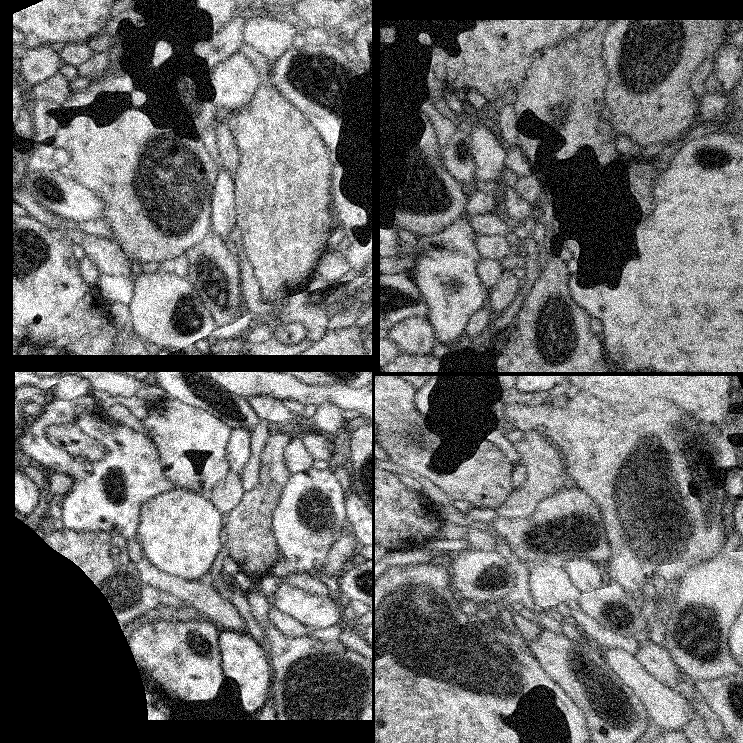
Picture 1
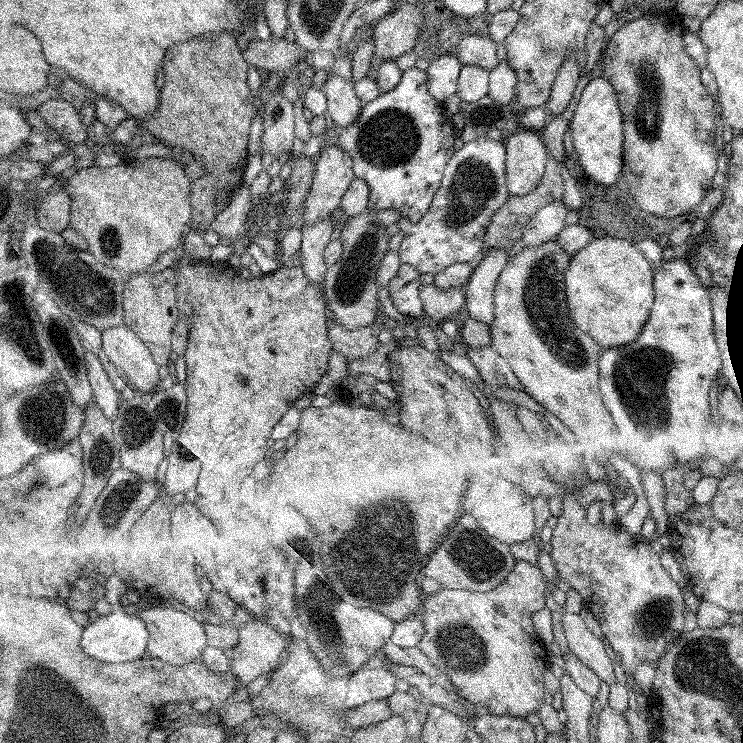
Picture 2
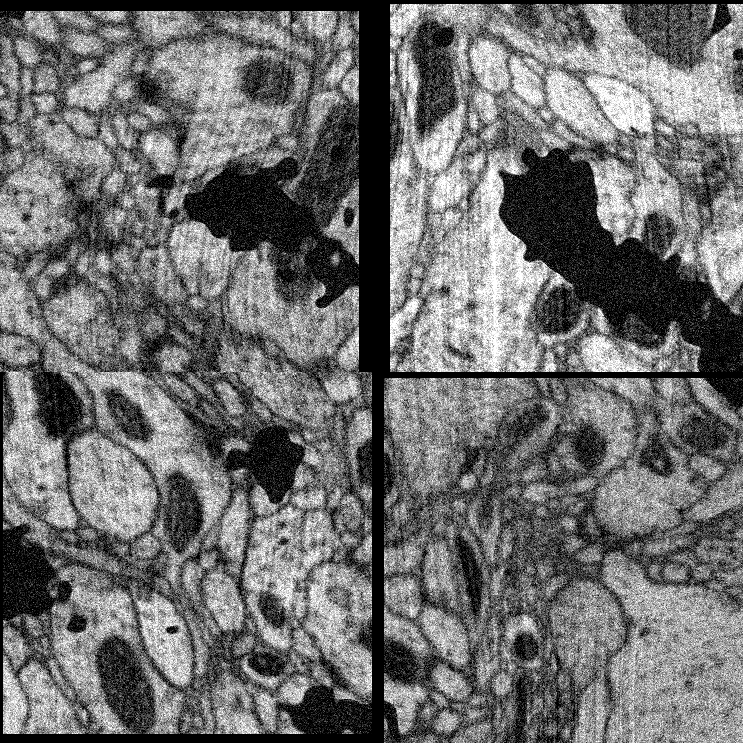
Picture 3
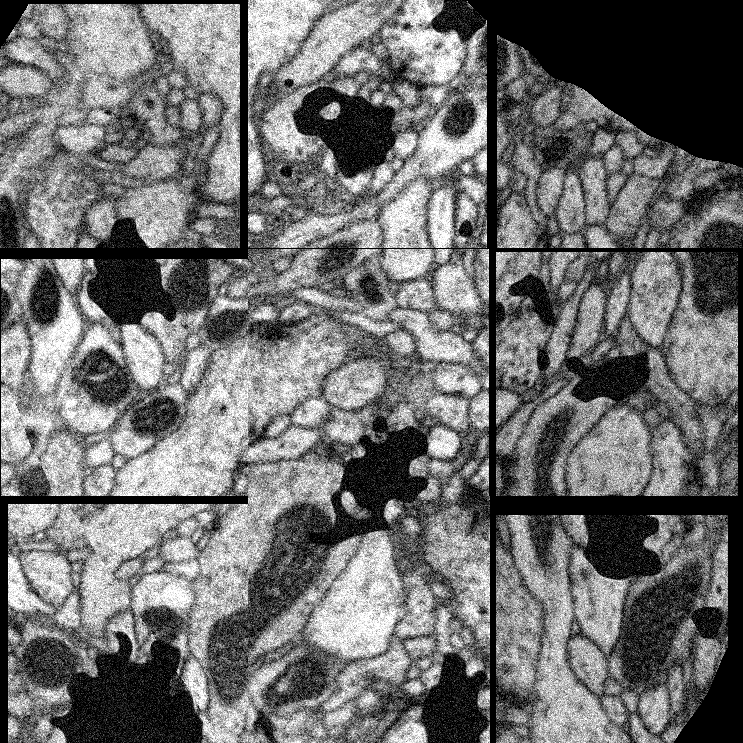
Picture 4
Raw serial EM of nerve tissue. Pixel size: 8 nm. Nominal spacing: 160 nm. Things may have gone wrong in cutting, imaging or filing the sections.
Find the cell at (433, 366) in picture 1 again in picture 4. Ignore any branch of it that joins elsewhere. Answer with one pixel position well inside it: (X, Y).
(593, 176)

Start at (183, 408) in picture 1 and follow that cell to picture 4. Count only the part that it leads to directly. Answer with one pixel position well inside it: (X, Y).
(572, 729)

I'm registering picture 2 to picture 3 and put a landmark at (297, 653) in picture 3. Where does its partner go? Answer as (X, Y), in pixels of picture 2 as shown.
(463, 122)

